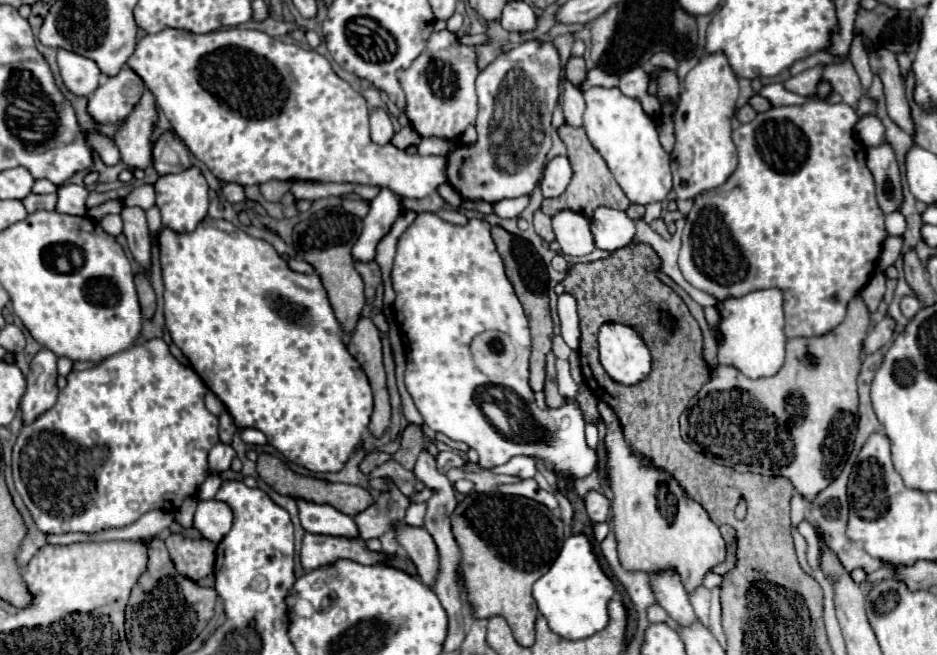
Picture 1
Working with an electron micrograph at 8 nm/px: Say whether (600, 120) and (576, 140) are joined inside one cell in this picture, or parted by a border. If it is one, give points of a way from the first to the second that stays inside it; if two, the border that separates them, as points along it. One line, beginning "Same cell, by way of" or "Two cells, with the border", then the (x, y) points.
Two cells, with the border (581, 127), (586, 131), (588, 140), (596, 149), (596, 152), (602, 156), (610, 172), (614, 175), (616, 182), (618, 182), (626, 198), (629, 200)

